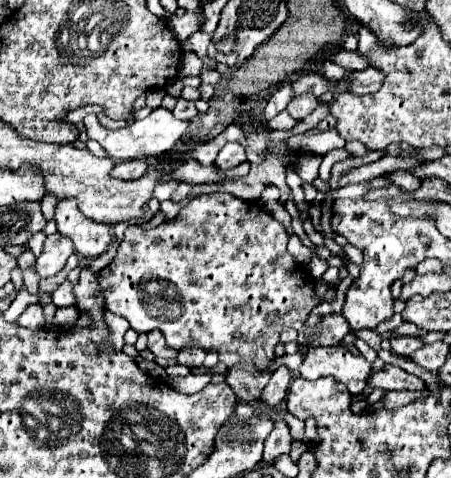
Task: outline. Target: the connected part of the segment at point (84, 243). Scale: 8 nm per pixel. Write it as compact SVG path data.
M70 198L64 202L58 202L56 216L58 232L62 236L68 236L74 244L76 254L84 258L96 258L104 254L112 242L112 228L108 224L92 222L90 218L84 218Z

